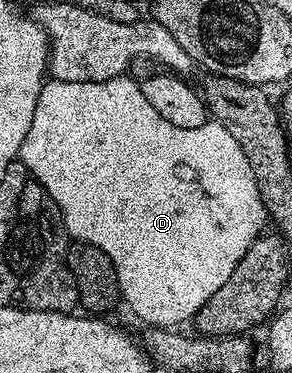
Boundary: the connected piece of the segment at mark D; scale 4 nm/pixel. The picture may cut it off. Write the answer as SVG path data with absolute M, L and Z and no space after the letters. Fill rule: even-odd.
M130 76L108 78L103 82L43 81L42 91L38 94L32 112L32 122L22 141L20 160L58 206L67 235L71 239L79 238L82 241L71 241L67 245L66 263L78 289L80 306L86 309L83 311L94 316L109 315L109 310L118 302L119 290L123 300L130 305L131 312L146 326L174 328L179 325L177 322L189 323L214 290L228 280L239 259L249 252L250 245L268 226L266 204L258 191L258 177L254 175L248 156L240 148L236 136L232 136L232 132L228 132L228 128L221 126L216 120L201 122L194 128L180 128L164 120L164 116L160 116L160 112L156 112L156 108L152 108L152 104L144 100L141 85Z

